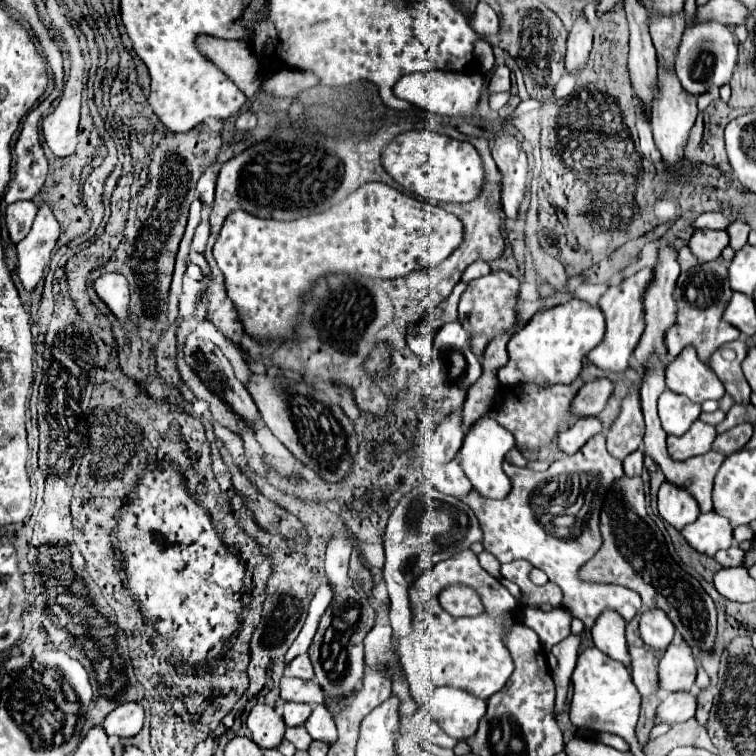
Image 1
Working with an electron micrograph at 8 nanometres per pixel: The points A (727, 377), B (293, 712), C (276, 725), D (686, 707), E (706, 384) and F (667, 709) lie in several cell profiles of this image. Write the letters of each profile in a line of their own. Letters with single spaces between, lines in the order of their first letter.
A
B
C
D F
E

